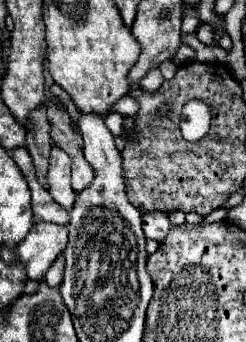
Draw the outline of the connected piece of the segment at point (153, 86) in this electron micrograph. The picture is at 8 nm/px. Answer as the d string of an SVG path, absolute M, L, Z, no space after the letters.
M153 68L151 72L147 72L147 74L143 76L143 80L139 82L139 88L145 90L145 92L155 92L161 84L163 84L163 76L159 68Z

